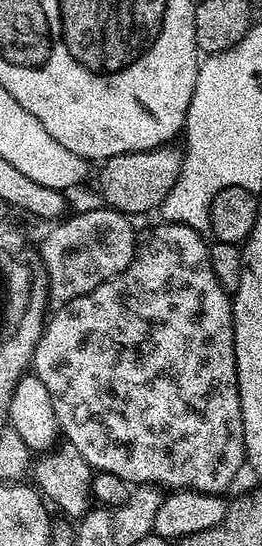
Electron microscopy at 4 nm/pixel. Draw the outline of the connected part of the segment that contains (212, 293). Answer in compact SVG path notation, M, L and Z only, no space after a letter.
M158 222L158 227L153 227L149 231L149 236L142 238L137 245L137 252L131 261L131 265L127 265L127 269L123 269L123 273L119 273L115 277L111 277L107 281L103 281L103 285L99 285L91 293L87 293L83 297L75 297L71 301L60 304L56 308L57 311L52 312L51 318L46 322L45 331L39 337L39 345L35 345L35 353L33 354L32 374L39 377L39 381L43 381L43 385L47 385L47 393L51 393L51 405L55 405L55 417L60 434L71 445L75 445L75 449L79 449L79 453L83 453L83 457L88 461L94 472L102 471L103 473L113 473L115 477L119 477L123 482L130 485L152 485L169 491L198 491L199 493L211 493L212 495L224 496L225 490L232 485L240 473L241 467L246 466L245 462L245 438L243 437L243 417L241 416L241 402L239 401L239 385L237 384L237 366L235 365L235 337L233 336L233 305L231 302L230 292L223 289L223 285L219 285L219 281L215 281L215 273L211 273L211 257L209 256L209 243L206 236L195 233L195 229L191 229L187 225L179 225L178 223Z

